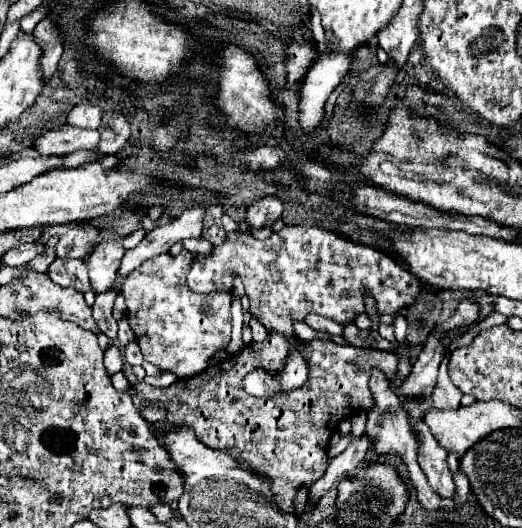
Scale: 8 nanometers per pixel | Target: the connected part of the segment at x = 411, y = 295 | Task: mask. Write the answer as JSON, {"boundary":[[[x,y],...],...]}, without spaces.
{"boundary":[[[286,225],[266,241],[258,241],[246,231],[228,233],[222,245],[212,247],[210,255],[194,255],[188,271],[188,287],[202,295],[232,291],[234,275],[238,275],[246,287],[250,315],[268,331],[280,333],[292,345],[282,371],[270,373],[268,369],[256,369],[244,377],[246,393],[266,399],[288,393],[288,389],[300,389],[308,381],[310,367],[298,347],[302,341],[294,331],[296,321],[304,321],[306,315],[316,313],[340,325],[350,325],[356,315],[366,311],[364,293],[374,297],[378,313],[398,313],[414,303],[424,287],[424,283],[392,255],[308,225]]]}

